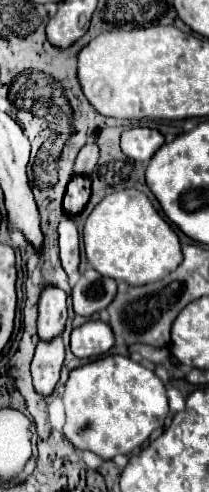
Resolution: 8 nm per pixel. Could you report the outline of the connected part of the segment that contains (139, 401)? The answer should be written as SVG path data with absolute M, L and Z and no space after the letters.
M103 356L81 368L71 370L69 380L65 384L63 406L65 406L65 426L63 426L65 438L75 448L91 450L103 460L111 460L117 454L131 454L151 436L153 430L163 428L165 416L169 412L163 382L151 370L133 362L127 356Z

